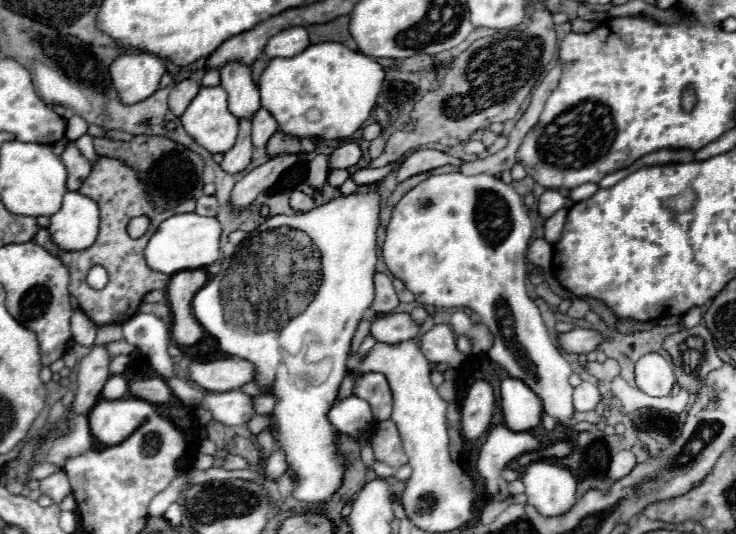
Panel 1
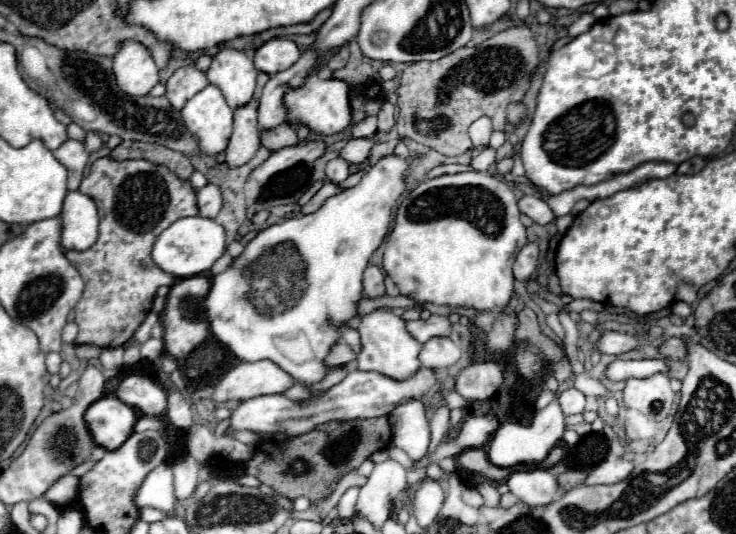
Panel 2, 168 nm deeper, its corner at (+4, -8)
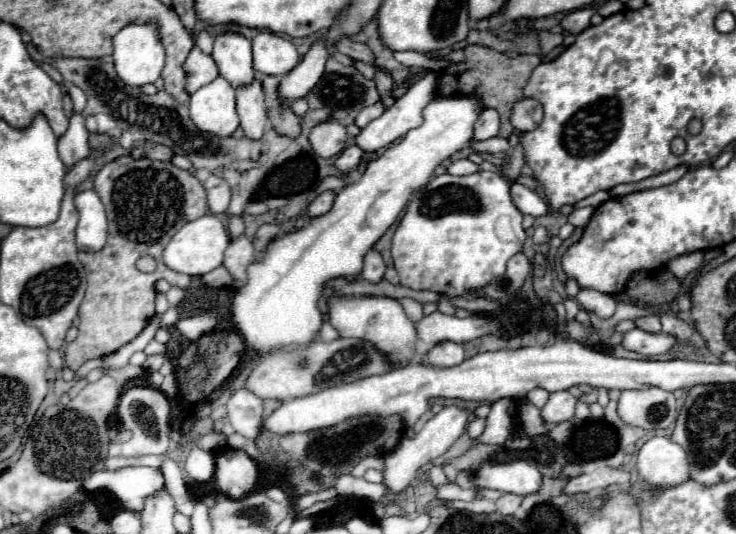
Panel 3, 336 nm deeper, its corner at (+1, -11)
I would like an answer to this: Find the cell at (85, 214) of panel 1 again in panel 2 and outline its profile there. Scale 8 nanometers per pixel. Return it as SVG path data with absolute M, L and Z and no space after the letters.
M80 190L68 192L60 220L62 220L62 246L64 246L64 250L88 250L96 242L96 238L98 238L98 208L90 196L84 196Z

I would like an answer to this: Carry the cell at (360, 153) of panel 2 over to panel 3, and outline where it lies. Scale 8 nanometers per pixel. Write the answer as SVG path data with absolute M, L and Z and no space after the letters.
M431 71L431 73L427 73L421 81L413 83L413 85L407 89L407 93L395 101L395 105L393 105L391 109L387 109L381 117L373 119L365 129L361 129L361 133L359 133L357 139L355 139L355 145L357 145L361 151L365 151L365 153L373 153L373 151L383 149L385 145L391 145L393 141L397 141L399 137L403 137L409 129L419 127L419 125L423 123L423 117L421 117L423 107L435 97L435 87L437 87L437 75L435 75L435 71Z

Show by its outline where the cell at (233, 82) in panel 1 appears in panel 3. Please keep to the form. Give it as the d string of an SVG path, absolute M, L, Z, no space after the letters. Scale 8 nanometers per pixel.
M225 33L215 37L213 61L217 63L219 75L225 77L235 89L251 85L255 81L251 41L237 33Z

